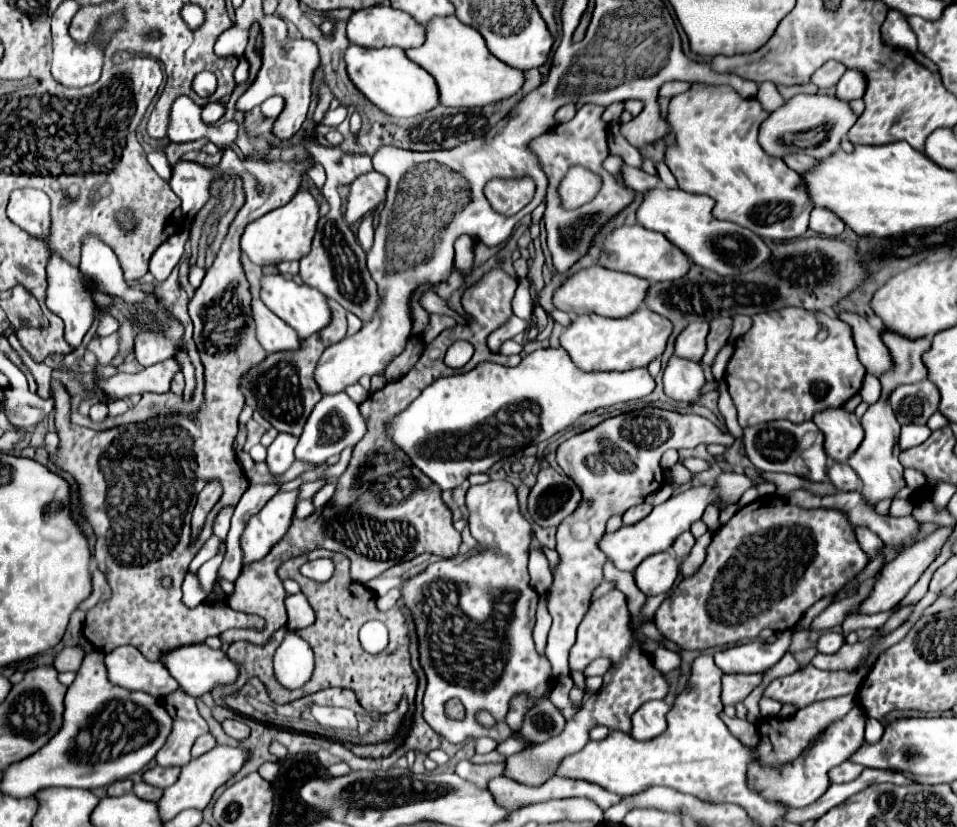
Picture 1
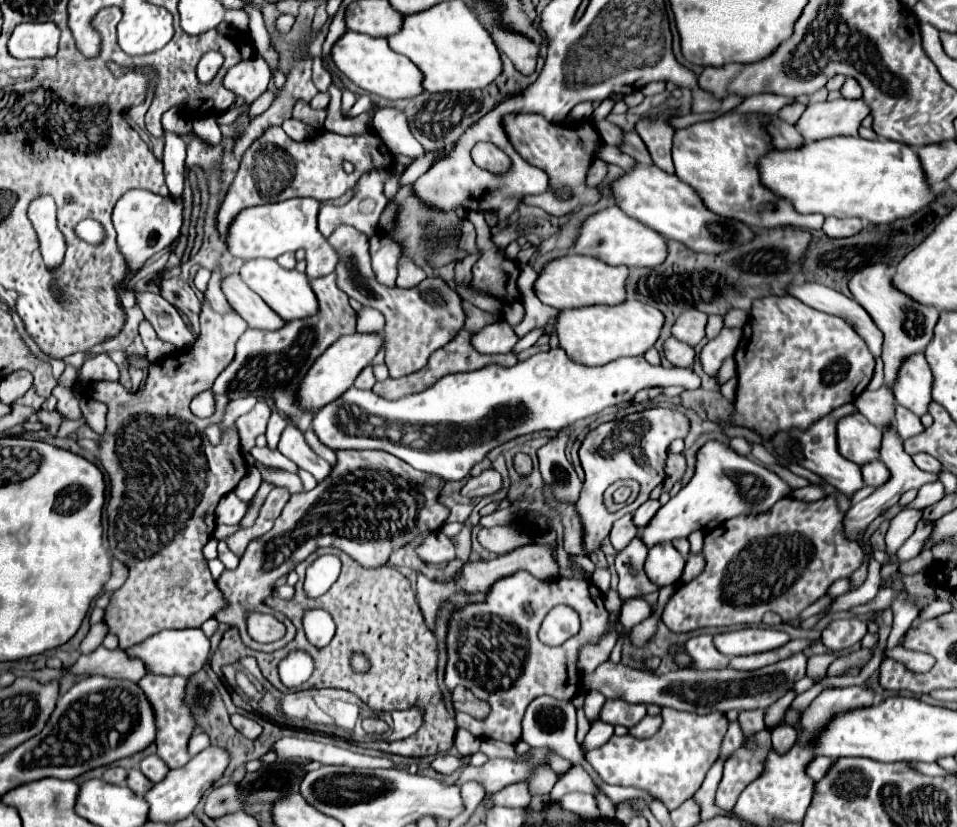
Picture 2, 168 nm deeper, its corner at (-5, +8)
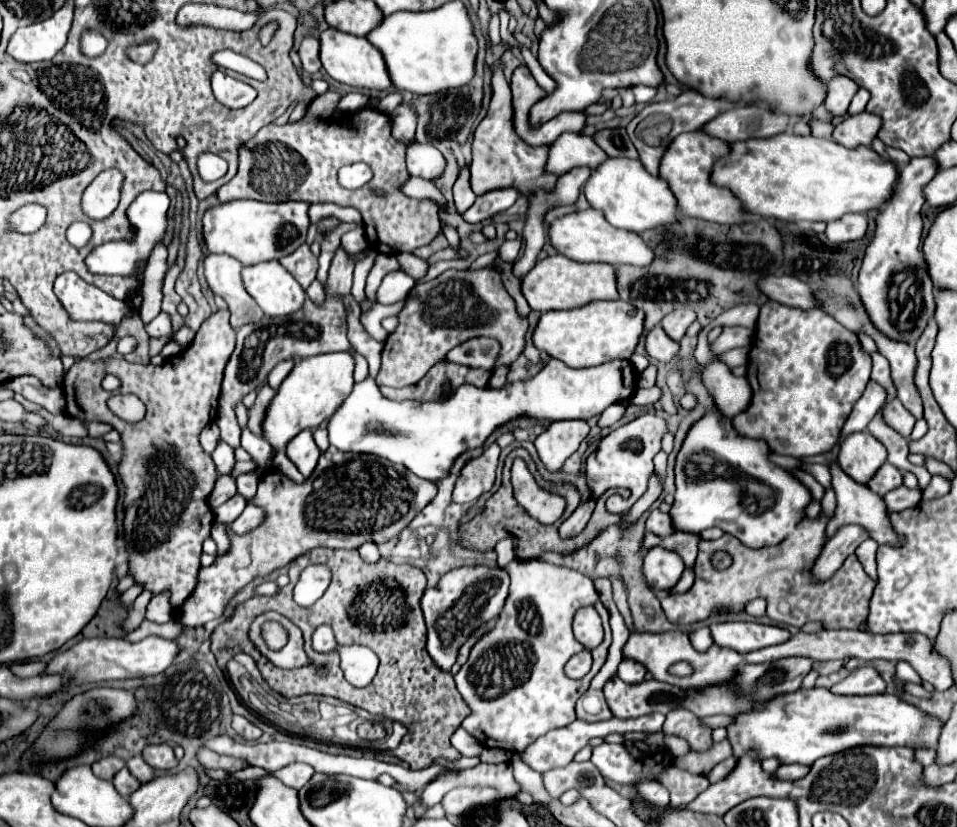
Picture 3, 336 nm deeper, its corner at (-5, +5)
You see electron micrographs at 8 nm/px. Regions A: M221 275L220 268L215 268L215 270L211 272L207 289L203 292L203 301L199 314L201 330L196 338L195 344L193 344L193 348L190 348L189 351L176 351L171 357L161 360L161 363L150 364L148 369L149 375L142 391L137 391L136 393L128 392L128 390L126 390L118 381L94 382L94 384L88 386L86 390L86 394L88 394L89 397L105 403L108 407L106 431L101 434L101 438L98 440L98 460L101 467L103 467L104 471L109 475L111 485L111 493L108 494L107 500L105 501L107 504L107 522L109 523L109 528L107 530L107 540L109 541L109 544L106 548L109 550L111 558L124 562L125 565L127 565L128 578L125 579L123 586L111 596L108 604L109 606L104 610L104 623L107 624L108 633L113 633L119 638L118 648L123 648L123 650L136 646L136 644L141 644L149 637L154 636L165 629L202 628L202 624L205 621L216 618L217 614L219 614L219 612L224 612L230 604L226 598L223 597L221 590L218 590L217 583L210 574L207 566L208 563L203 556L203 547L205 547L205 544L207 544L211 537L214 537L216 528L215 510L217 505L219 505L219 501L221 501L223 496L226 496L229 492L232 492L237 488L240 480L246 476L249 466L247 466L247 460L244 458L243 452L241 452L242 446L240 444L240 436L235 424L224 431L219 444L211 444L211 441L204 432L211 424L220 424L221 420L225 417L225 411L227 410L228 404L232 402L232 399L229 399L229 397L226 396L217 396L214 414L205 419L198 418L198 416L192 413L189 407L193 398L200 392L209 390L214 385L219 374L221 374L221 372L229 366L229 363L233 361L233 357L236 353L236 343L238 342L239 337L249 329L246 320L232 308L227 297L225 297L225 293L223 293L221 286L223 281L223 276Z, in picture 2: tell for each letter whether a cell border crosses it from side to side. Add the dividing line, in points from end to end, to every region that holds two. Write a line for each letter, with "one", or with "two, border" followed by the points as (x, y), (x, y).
A: one

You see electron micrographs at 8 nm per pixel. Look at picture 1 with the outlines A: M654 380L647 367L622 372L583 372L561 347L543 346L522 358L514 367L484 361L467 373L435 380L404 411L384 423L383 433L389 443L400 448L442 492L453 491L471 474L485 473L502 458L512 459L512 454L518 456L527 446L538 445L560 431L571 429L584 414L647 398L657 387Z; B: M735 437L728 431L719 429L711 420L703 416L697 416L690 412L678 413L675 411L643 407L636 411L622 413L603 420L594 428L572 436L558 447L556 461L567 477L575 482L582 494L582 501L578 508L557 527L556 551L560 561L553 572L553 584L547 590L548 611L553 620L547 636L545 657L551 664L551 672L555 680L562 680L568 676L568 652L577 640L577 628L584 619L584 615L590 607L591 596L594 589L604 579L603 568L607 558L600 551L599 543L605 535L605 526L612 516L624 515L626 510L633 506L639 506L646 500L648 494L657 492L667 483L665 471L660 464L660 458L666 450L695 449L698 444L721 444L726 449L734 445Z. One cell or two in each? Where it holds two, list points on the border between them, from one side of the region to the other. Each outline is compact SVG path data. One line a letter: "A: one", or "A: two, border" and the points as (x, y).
A: one
B: one

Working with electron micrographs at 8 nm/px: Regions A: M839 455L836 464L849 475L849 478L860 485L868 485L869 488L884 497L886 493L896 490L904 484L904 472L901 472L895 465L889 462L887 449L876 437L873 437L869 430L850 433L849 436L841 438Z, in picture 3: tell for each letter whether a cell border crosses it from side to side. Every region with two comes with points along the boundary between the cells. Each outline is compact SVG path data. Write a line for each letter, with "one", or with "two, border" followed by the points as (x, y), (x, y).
A: two, border (888, 461), (876, 471), (868, 481), (868, 484)

